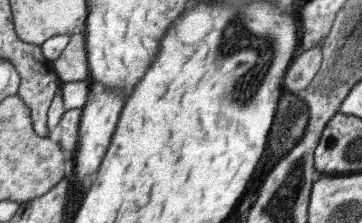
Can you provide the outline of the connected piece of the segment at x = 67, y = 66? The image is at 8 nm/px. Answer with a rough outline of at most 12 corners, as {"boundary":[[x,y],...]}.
{"boundary":[[83,29],[53,61],[63,83],[89,77]]}

